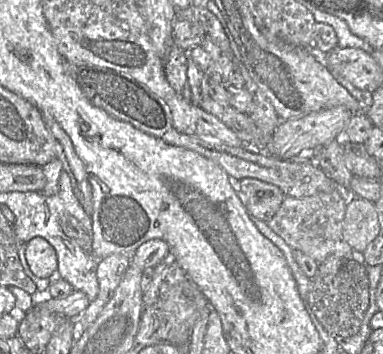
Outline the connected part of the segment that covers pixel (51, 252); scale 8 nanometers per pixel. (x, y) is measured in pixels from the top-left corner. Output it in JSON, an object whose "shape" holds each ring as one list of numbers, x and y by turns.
{"shape":[[34,237,26,243,25,256,32,273,39,278,49,278,58,269,56,251,43,237]]}

